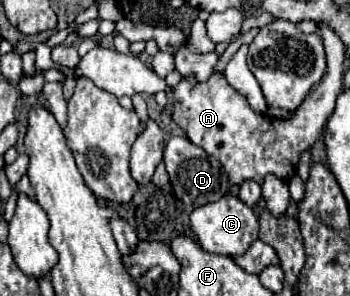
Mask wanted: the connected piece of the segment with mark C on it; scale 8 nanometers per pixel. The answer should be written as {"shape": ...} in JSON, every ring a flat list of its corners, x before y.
{"shape":[[223,195,215,203,207,203,203,207,193,209,193,213,189,215,189,225,197,237,197,243,207,253,219,253,227,257,245,253,247,247,257,239,257,233,259,233,259,221,253,209,247,207,239,197,233,197,233,195]]}

